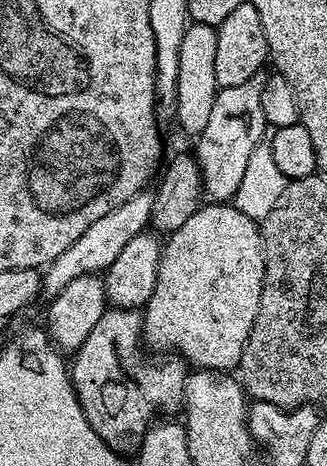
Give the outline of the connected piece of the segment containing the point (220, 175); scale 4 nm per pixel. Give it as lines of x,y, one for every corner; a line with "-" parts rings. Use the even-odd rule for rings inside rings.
263,71
246,78
239,86
219,89
214,98
214,110
210,110
210,122
195,141
194,155
200,167
202,192
209,201
228,202
235,197
238,185
242,183
242,173
250,154
257,143
266,136
266,125
262,114
262,86
266,79

